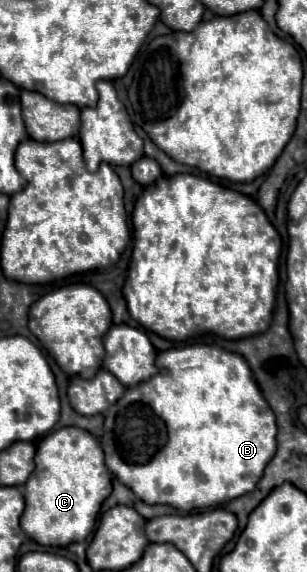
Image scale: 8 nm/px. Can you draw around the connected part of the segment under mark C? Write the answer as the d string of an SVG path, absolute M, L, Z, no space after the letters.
M76 426L58 428L40 440L34 462L36 468L24 484L26 508L20 520L22 530L42 546L68 546L72 542L82 542L94 530L100 506L112 492L112 474L104 464L100 442L88 430Z

